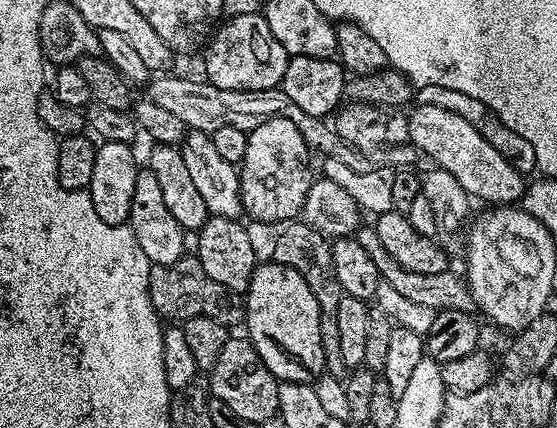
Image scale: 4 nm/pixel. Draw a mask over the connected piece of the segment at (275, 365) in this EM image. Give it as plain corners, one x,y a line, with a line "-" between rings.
274,259
256,264
253,275
249,279
249,287
245,294
245,330
246,336
253,343
257,355
261,355
261,363
269,367
269,371
279,382
292,381
306,385
314,382
317,375
325,369
325,347
321,347
321,314
319,304
309,291
309,283
293,271
293,267
285,267

